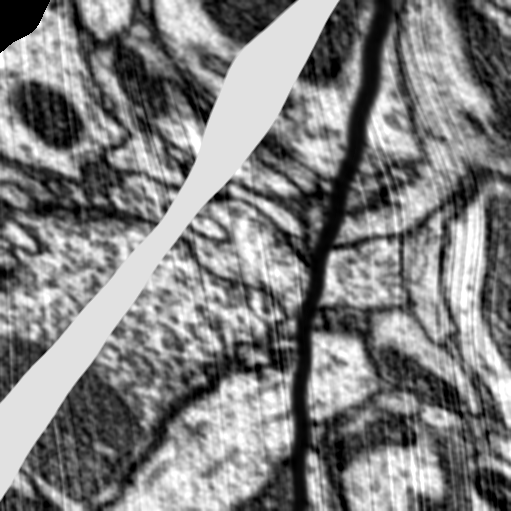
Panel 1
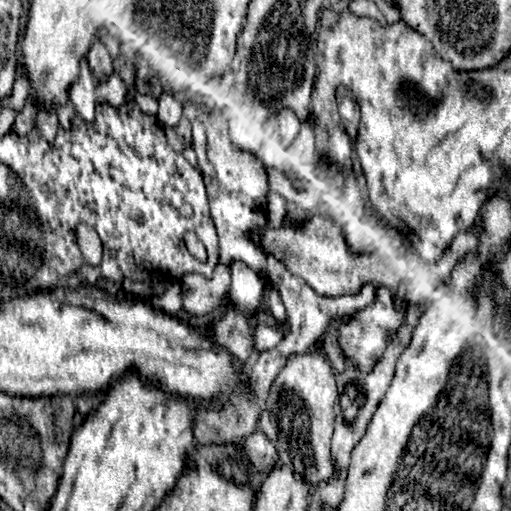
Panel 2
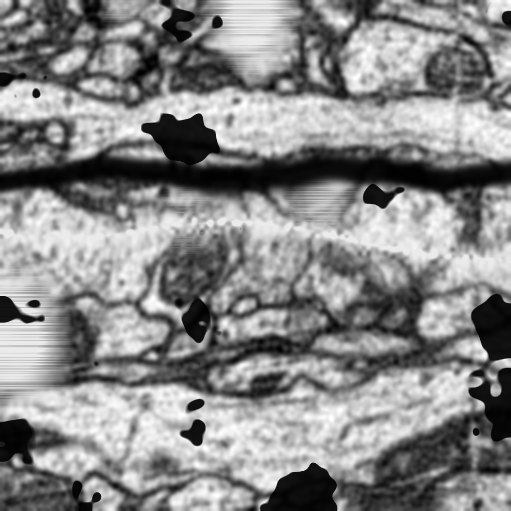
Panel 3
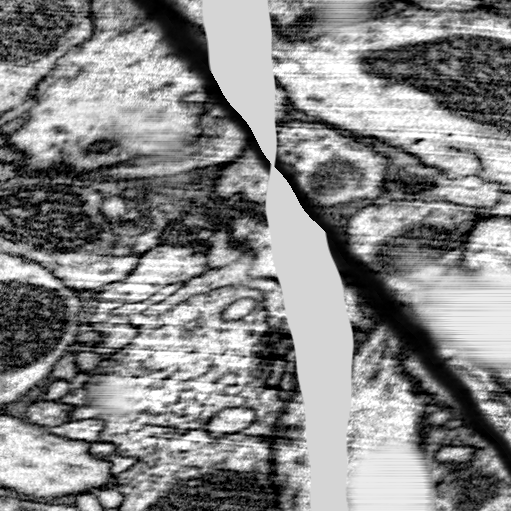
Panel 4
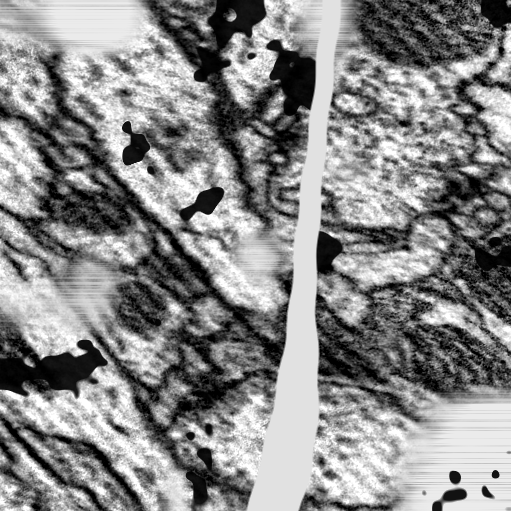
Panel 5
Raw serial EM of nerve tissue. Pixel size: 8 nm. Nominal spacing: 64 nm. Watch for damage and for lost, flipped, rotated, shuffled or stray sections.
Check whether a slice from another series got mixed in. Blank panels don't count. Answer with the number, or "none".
3

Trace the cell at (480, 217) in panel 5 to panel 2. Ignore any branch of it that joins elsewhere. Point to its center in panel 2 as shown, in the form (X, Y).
(146, 82)

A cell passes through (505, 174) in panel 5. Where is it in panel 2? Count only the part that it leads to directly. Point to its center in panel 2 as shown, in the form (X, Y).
(100, 63)

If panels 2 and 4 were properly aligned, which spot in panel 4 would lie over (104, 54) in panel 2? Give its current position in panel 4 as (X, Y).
(41, 405)

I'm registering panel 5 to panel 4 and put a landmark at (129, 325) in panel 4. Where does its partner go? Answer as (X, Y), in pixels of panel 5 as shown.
(412, 235)

